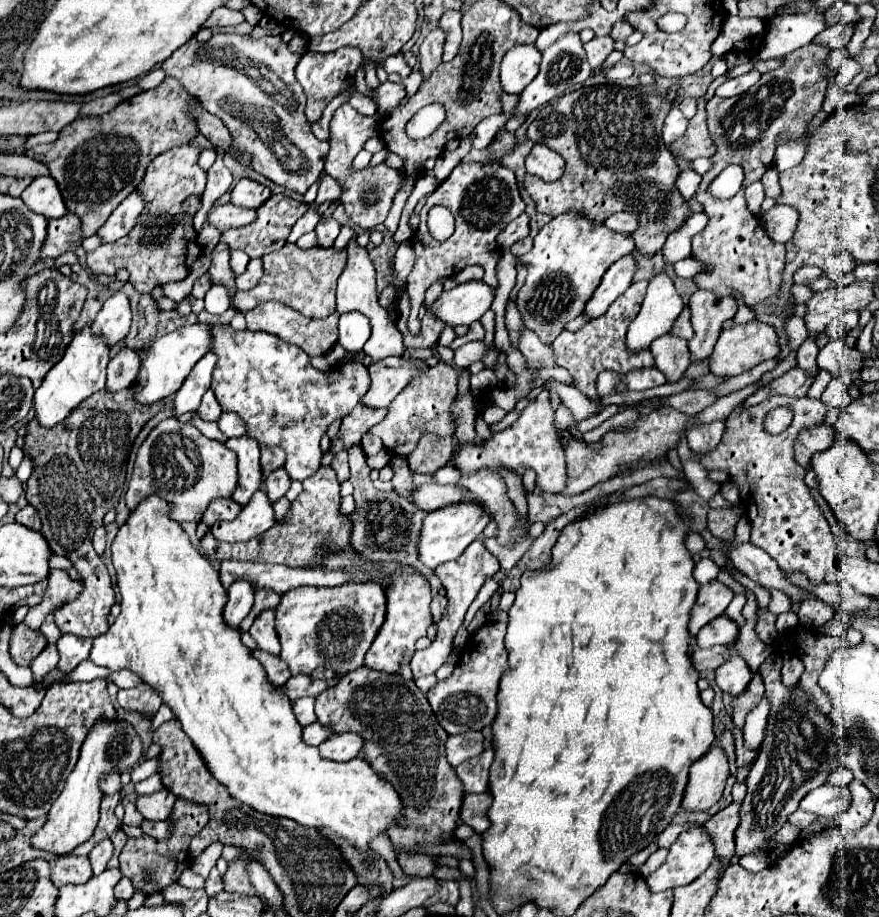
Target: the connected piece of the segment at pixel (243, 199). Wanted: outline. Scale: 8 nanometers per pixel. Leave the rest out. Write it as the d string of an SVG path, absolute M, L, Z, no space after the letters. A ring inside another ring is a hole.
M241 179L231 191L231 203L247 209L259 209L269 197L271 197L271 191L265 185L255 183L251 179Z

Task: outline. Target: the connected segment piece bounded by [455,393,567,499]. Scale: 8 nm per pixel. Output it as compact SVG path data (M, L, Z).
M541 393L533 403L525 407L517 423L501 433L495 433L491 441L485 441L483 447L471 447L463 445L459 447L455 455L455 463L463 473L473 473L481 467L485 469L497 469L497 467L509 467L515 469L519 475L523 475L525 467L533 467L537 473L537 485L541 487L541 497L559 495L565 487L567 473L565 473L565 451L559 445L557 431L553 427L553 409L549 393Z

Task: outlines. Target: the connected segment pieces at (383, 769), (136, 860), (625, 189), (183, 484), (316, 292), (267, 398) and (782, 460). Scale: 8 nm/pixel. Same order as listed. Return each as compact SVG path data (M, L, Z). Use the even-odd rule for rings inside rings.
M361 667L315 699L315 715L321 725L329 725L335 733L359 733L365 739L361 755L399 793L403 811L387 831L395 845L447 843L459 821L463 789L445 757L447 733L437 723L425 693L415 687L413 679L403 681L397 673L389 675Z
M177 797L173 811L169 815L169 821L173 823L171 833L165 841L153 839L149 835L143 835L139 839L129 839L127 845L123 847L121 855L119 855L119 869L125 877L129 877L133 881L133 887L137 891L141 891L143 895L153 895L153 893L161 893L165 887L169 887L171 883L175 883L179 879L179 875L183 873L183 869L187 869L191 865L191 857L187 853L189 841L193 839L193 835L199 833L199 829L203 829L207 825L209 813L205 809L205 805L193 805L181 797ZM149 867L155 871L155 879L153 881L145 881L143 879L143 869Z
M619 85L583 87L545 105L529 125L527 135L531 141L541 141L551 149L557 149L557 153L565 159L565 171L561 179L552 183L526 174L523 186L535 201L535 209L549 217L577 211L593 223L601 223L605 217L617 211L635 213L639 219L637 233L631 235L635 239L635 249L647 257L653 257L663 249L667 237L677 231L687 217L691 217L691 209L685 199L681 201L681 193L677 189L677 177L681 169L677 167L675 157L667 151L661 137L661 127L669 109L671 101L665 95L645 93L641 89Z
M175 417L161 421L139 447L133 477L125 493L127 507L135 507L149 495L159 495L171 509L173 521L201 521L211 499L231 497L237 487L237 455L223 443L207 439L191 423L181 423Z
M285 243L285 247L281 247L279 251L273 251L263 257L265 273L261 281L249 291L235 293L233 305L237 307L237 311L245 313L263 301L279 301L283 305L293 307L305 317L323 319L335 311L335 287L339 275L345 269L345 261L345 249L335 251L313 247L309 251L301 251L295 243Z
M213 325L213 343L211 351L217 355L217 365L213 369L213 381L211 389L221 403L223 411L235 411L241 415L241 419L247 425L249 437L257 439L259 445L277 445L287 453L285 469L291 479L305 481L321 467L323 451L319 447L319 441L323 433L327 431L329 423L345 417L345 413L351 413L355 405L361 399L361 393L369 389L369 373L367 367L361 361L345 363L339 367L333 367L327 373L317 371L309 355L303 349L297 349L297 345L285 343L279 337L273 337L271 333L263 331L235 331L229 325Z
M781 395L769 397L749 409L737 407L725 421L727 427L721 445L709 453L709 457L697 457L705 469L723 469L733 475L733 483L741 491L741 503L745 505L747 519L751 523L751 543L769 553L783 571L805 573L815 583L825 581L825 561L835 549L835 541L829 523L803 483L805 469L793 459L793 443L799 431L823 423L827 411L829 409L821 401ZM779 405L793 409L795 417L787 431L781 435L769 435L763 429L763 419Z

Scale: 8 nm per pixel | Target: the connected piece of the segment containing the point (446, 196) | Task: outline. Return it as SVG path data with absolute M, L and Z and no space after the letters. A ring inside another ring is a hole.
M459 163L453 173L427 197L425 207L421 209L421 225L417 227L417 233L409 239L409 245L415 251L415 263L407 279L407 293L411 299L411 313L407 319L409 331L419 333L419 319L417 311L423 305L425 291L435 283L445 277L453 277L455 273L461 271L461 267L467 265L481 265L485 269L483 283L489 287L497 289L497 261L501 253L497 253L497 243L495 237L503 229L505 223L513 221L525 211L525 203L519 195L515 173L503 165L485 165L485 163ZM443 205L455 215L455 233L447 241L435 241L429 235L427 229L427 213L431 207Z

